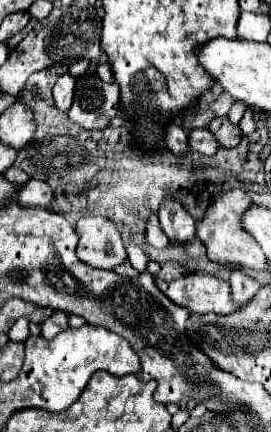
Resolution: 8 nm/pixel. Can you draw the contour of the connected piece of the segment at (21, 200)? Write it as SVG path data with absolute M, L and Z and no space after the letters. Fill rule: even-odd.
M30 179L18 191L18 205L22 207L48 207L52 201L52 189L44 181Z

